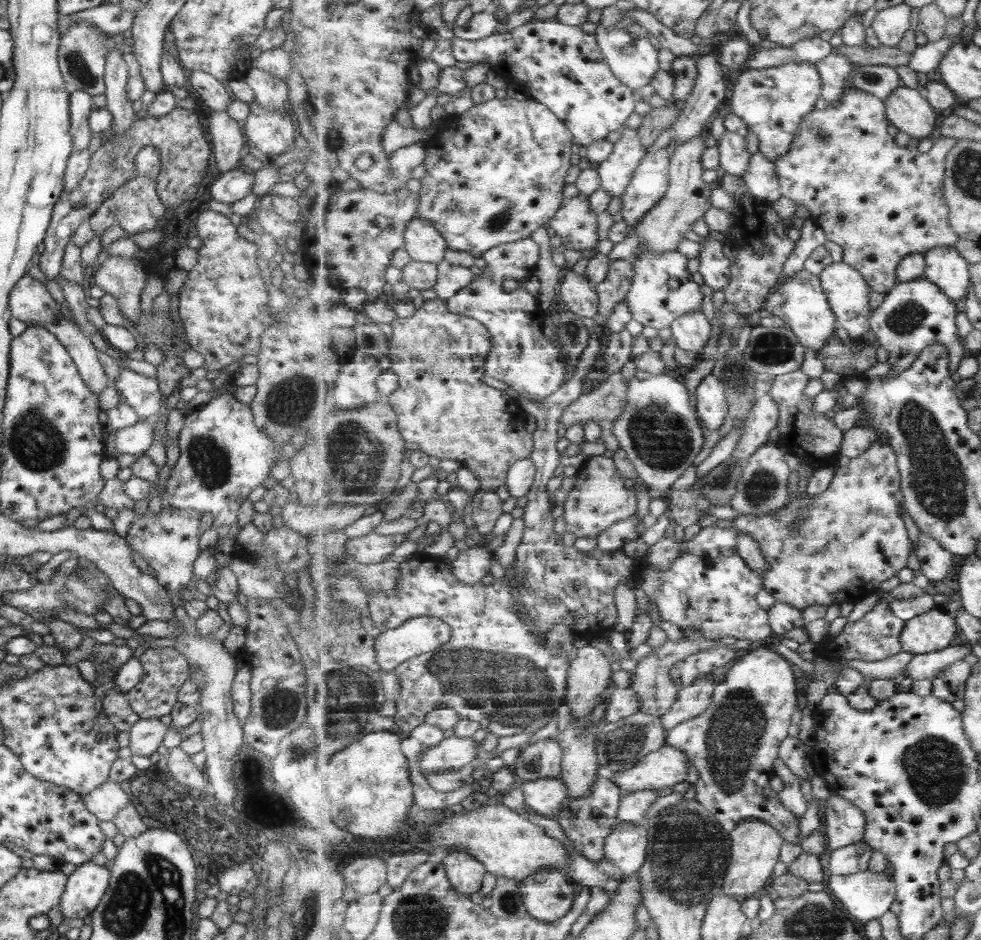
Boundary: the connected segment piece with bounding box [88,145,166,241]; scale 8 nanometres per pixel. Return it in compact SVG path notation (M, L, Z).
M151 145L138 149L134 156L134 175L124 182L113 196L106 198L99 206L99 209L90 216L88 220L89 228L94 232L95 241L99 241L102 232L109 226L119 224L123 230L123 236L127 238L129 234L139 234L159 227L161 218L165 214L165 207L161 205L161 200L156 196L156 176L160 169L159 151Z

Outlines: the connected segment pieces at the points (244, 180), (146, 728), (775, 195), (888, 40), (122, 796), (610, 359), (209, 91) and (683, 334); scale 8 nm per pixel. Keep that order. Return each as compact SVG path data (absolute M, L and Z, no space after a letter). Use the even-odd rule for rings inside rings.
M241 167L221 173L209 186L210 195L219 203L231 205L252 192L254 183L252 172Z
M137 719L128 730L129 750L135 756L151 756L159 751L163 736L169 732L169 728L163 725L159 719Z
M761 151L752 154L749 170L744 176L751 195L769 202L783 197L776 163L769 160Z
M899 4L877 12L871 26L881 44L899 48L905 33L911 28L911 8L907 4Z
M107 780L95 790L81 795L85 808L101 822L109 822L113 817L127 806L129 798L119 784Z
M625 329L621 332L611 333L608 336L608 344L604 348L605 372L612 375L619 372L629 360L632 360L633 334Z
M191 71L189 84L196 92L197 99L211 111L229 112L233 97L224 82L202 71Z
M702 310L695 311L673 321L671 331L681 349L697 353L709 342L712 324Z

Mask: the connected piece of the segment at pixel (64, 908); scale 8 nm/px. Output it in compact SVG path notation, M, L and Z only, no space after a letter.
M89 861L77 866L67 876L63 895L59 899L59 914L63 919L89 918L109 885L108 868Z

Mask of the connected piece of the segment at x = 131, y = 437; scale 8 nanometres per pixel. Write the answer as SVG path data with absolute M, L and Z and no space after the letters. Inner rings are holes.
M137 421L133 426L115 431L113 451L116 454L135 455L144 454L153 440L153 432L149 423Z

